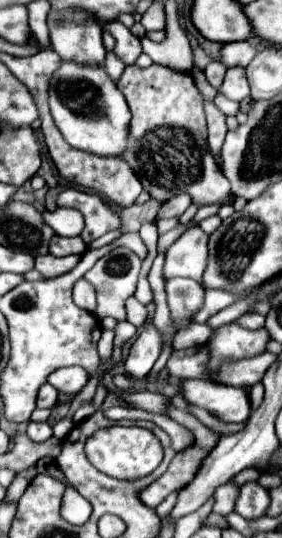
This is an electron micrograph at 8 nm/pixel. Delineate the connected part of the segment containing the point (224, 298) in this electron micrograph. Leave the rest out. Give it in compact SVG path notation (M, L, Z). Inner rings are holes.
M208 289L206 295L204 295L204 305L202 305L202 311L198 311L198 315L194 315L194 321L200 317L200 323L206 323L208 317L212 317L214 313L226 309L228 305L232 305L236 301L234 295L226 293L226 291L220 291L220 289Z

